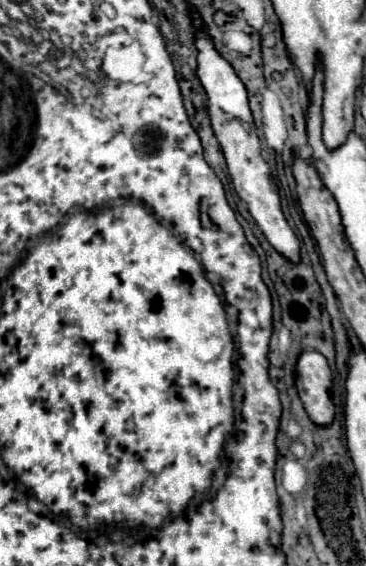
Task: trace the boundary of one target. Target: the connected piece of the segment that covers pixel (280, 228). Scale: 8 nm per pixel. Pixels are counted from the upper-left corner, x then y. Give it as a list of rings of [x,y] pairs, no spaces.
[[[199,31],[195,45],[199,49],[197,75],[199,75],[199,81],[203,83],[203,87],[207,91],[207,97],[209,97],[211,125],[213,125],[217,141],[221,143],[233,187],[235,187],[237,195],[241,197],[241,201],[247,203],[251,217],[255,219],[255,223],[259,225],[259,229],[263,231],[267,241],[275,247],[275,251],[297,265],[297,263],[301,263],[299,239],[295,237],[293,229],[289,227],[289,223],[283,215],[281,197],[279,197],[277,185],[273,183],[271,169],[261,157],[259,137],[257,137],[255,125],[253,125],[253,115],[251,115],[251,109],[249,109],[249,103],[247,103],[247,91],[243,87],[243,81],[237,77],[233,67],[219,55],[219,51],[215,51],[209,35]]]

